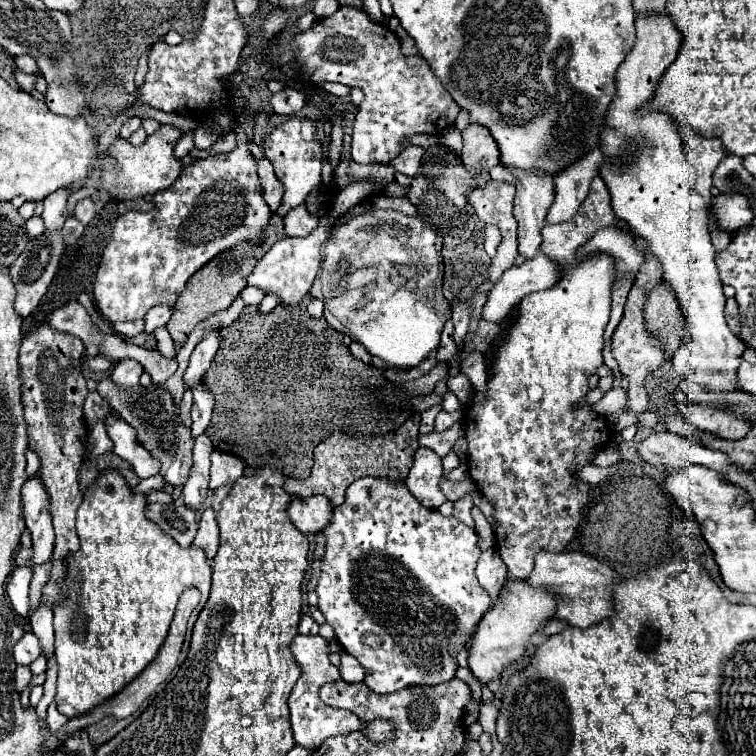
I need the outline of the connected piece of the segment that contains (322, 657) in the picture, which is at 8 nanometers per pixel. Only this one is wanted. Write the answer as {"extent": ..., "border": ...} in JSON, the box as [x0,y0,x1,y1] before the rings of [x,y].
{"extent":[288,636,360,750],"border":[[[296,636],[296,640],[290,644],[290,650],[296,658],[296,662],[302,668],[302,676],[296,682],[288,704],[290,704],[290,722],[292,722],[292,730],[294,730],[294,738],[296,744],[308,748],[308,750],[316,750],[318,744],[322,744],[328,736],[338,736],[338,734],[350,734],[360,730],[360,718],[348,710],[338,710],[332,706],[326,706],[320,700],[320,688],[322,684],[328,682],[336,682],[340,680],[340,672],[338,668],[328,660],[330,648],[328,648],[328,640],[324,640],[322,636]]]}

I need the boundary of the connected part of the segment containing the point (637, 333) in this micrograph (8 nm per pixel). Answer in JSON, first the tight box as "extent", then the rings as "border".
{"extent":[610,252,668,432],"border":[[[646,252],[646,262],[642,264],[642,268],[638,272],[638,278],[636,278],[636,284],[632,286],[632,290],[628,294],[624,316],[622,316],[616,332],[612,334],[612,352],[614,352],[614,358],[618,360],[622,374],[629,381],[626,391],[628,394],[628,408],[630,410],[628,412],[620,412],[616,418],[610,418],[610,422],[612,422],[612,426],[614,426],[616,432],[624,430],[630,424],[636,424],[636,414],[642,412],[642,410],[646,410],[646,406],[648,406],[648,398],[646,398],[648,376],[652,372],[656,372],[664,360],[668,360],[668,356],[660,348],[660,342],[646,332],[646,328],[644,328],[644,316],[642,316],[642,306],[644,306],[650,290],[656,284],[660,284],[660,282],[662,282],[662,278],[660,278],[660,262],[656,260],[656,256],[652,252]]]}

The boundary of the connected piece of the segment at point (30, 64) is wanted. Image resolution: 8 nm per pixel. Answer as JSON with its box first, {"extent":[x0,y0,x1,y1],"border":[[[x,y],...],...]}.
{"extent":[14,54,36,74],"border":[[[28,54],[14,56],[14,62],[16,62],[16,66],[18,66],[22,72],[26,72],[26,74],[34,74],[34,72],[36,72],[36,62],[34,62],[34,58],[28,56]]]}

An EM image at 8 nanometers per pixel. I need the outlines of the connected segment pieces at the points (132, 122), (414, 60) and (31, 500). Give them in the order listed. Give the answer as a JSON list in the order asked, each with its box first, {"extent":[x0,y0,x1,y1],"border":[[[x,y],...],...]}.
[{"extent":[120,118,142,140],"border":[[[128,118],[126,124],[124,124],[122,130],[120,130],[120,136],[122,136],[124,140],[128,140],[140,126],[142,126],[142,118]]]},{"extent":[292,6,460,164],"border":[[[340,6],[330,18],[320,20],[310,30],[300,32],[292,48],[296,50],[296,60],[302,64],[302,78],[322,86],[324,82],[342,82],[346,86],[356,86],[364,92],[364,100],[359,105],[352,131],[351,152],[352,160],[358,164],[372,164],[372,162],[388,162],[398,156],[400,142],[412,134],[440,134],[442,130],[454,126],[454,120],[460,112],[458,104],[446,94],[446,88],[434,76],[426,60],[420,56],[402,56],[400,54],[400,40],[396,34],[366,16],[364,10],[354,6]]]},{"extent":[22,476,54,566],"border":[[[40,476],[26,480],[22,486],[22,518],[26,524],[26,530],[32,538],[32,558],[28,560],[28,566],[40,566],[50,560],[52,548],[54,548],[54,528],[52,528],[52,516],[48,510],[48,494],[40,480]]]}]

